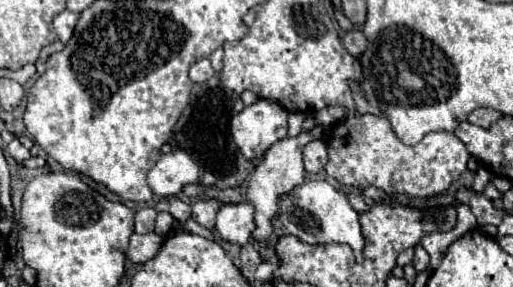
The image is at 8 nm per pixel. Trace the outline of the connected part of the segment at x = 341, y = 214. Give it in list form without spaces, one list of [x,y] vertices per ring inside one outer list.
[[[309,180],[299,186],[295,186],[291,192],[283,194],[279,198],[279,212],[277,212],[283,228],[297,236],[303,242],[311,244],[329,244],[329,242],[339,242],[339,244],[349,244],[355,252],[357,262],[363,258],[363,246],[365,238],[361,234],[359,226],[359,214],[351,208],[347,196],[339,190],[335,190],[329,182],[325,180]]]

